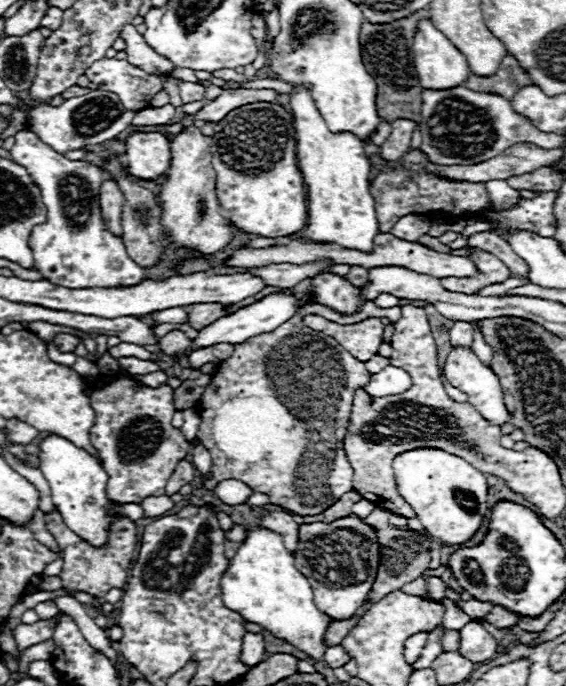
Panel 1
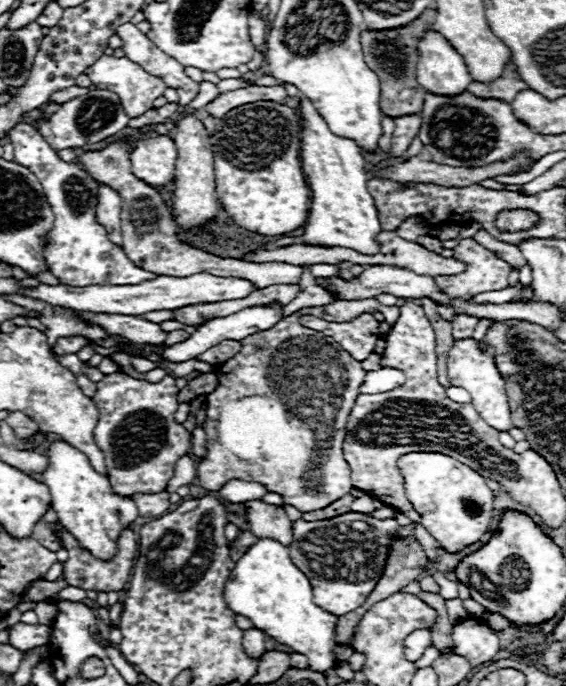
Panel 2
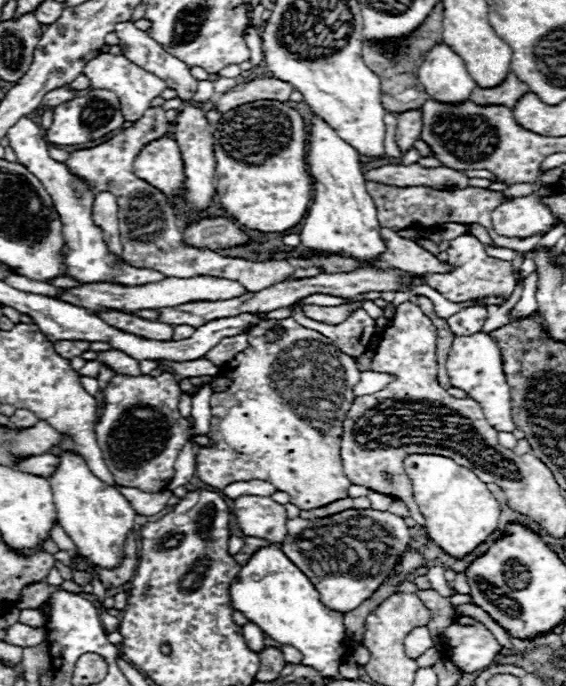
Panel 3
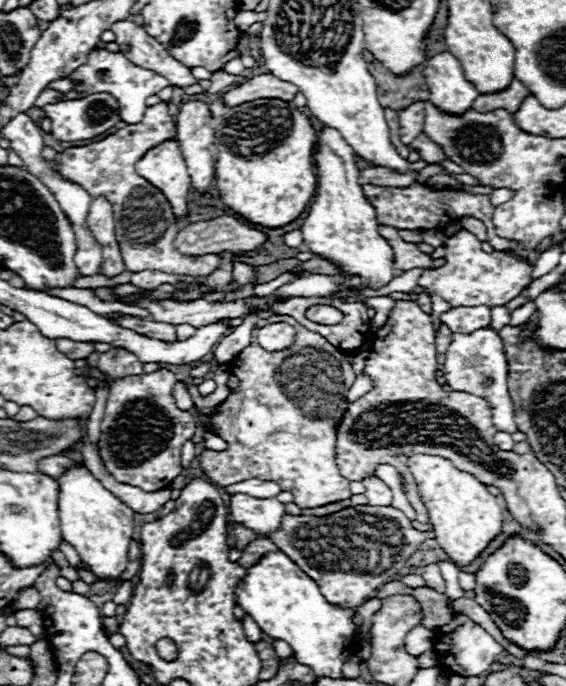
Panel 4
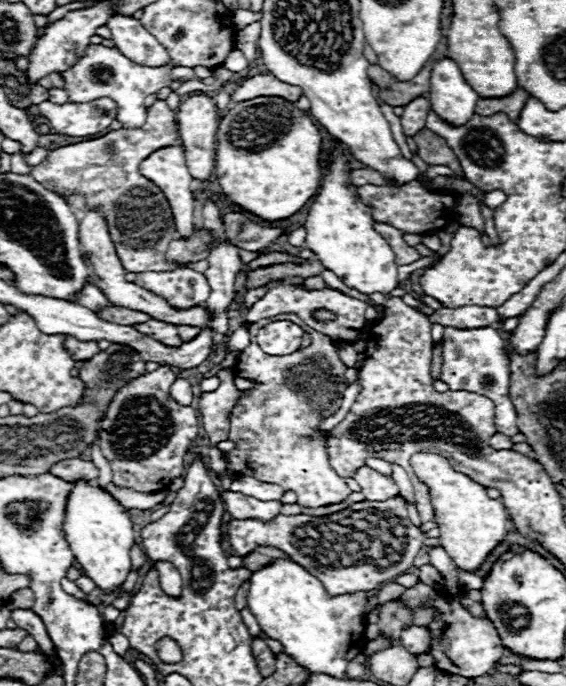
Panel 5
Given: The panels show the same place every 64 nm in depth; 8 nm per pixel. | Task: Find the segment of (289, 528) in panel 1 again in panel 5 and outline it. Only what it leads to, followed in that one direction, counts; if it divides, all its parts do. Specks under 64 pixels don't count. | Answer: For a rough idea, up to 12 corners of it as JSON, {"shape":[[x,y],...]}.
{"shape":[[222,490],[226,512],[238,520],[272,520],[280,502]]}

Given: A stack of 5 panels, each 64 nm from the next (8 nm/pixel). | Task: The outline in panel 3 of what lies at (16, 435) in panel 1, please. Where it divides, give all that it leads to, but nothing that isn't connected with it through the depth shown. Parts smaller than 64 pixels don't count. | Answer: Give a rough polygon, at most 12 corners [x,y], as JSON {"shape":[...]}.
{"shape":[[16,410],[10,422],[18,428],[28,428],[38,422],[30,410]]}

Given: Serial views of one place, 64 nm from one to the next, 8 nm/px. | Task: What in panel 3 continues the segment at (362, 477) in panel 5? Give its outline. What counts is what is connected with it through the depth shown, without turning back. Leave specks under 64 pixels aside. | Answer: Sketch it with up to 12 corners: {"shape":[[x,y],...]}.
{"shape":[[370,490],[370,506],[376,510],[390,508],[388,494]]}

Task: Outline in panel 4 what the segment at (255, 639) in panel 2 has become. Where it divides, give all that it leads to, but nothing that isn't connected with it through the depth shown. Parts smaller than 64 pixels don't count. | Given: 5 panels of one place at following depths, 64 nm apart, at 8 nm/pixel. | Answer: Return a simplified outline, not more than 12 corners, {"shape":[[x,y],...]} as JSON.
{"shape":[[244,614],[244,632],[248,640],[258,642],[262,638],[260,626]]}

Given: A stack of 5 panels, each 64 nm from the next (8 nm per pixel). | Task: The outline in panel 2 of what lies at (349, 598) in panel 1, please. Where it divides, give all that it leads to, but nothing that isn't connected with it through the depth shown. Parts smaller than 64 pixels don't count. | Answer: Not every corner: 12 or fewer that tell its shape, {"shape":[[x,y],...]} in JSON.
{"shape":[[394,518],[292,522],[292,562],[330,614],[376,588]]}

